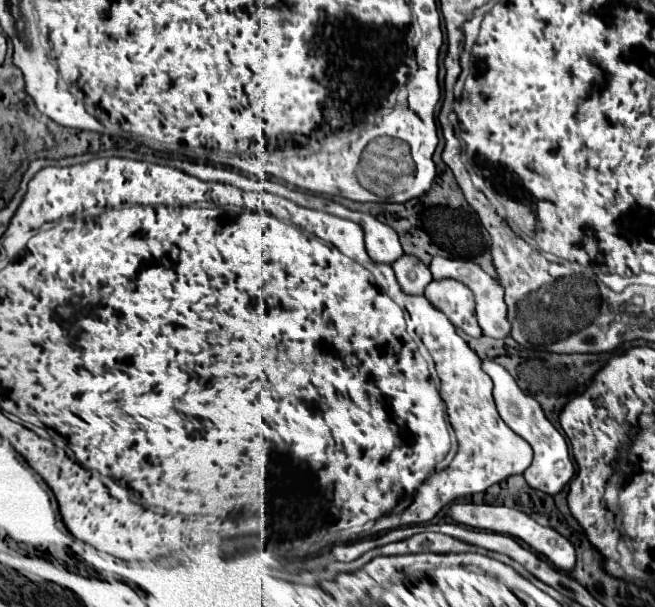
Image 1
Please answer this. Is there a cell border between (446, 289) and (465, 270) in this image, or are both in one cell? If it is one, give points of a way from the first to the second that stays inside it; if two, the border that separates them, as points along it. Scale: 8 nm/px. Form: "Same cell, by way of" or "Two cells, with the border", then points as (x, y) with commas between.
Two cells, with the border (433, 280), (453, 279), (464, 283), (464, 285), (472, 289), (475, 300), (477, 300), (477, 318), (479, 319), (480, 327), (483, 327), (484, 336)

